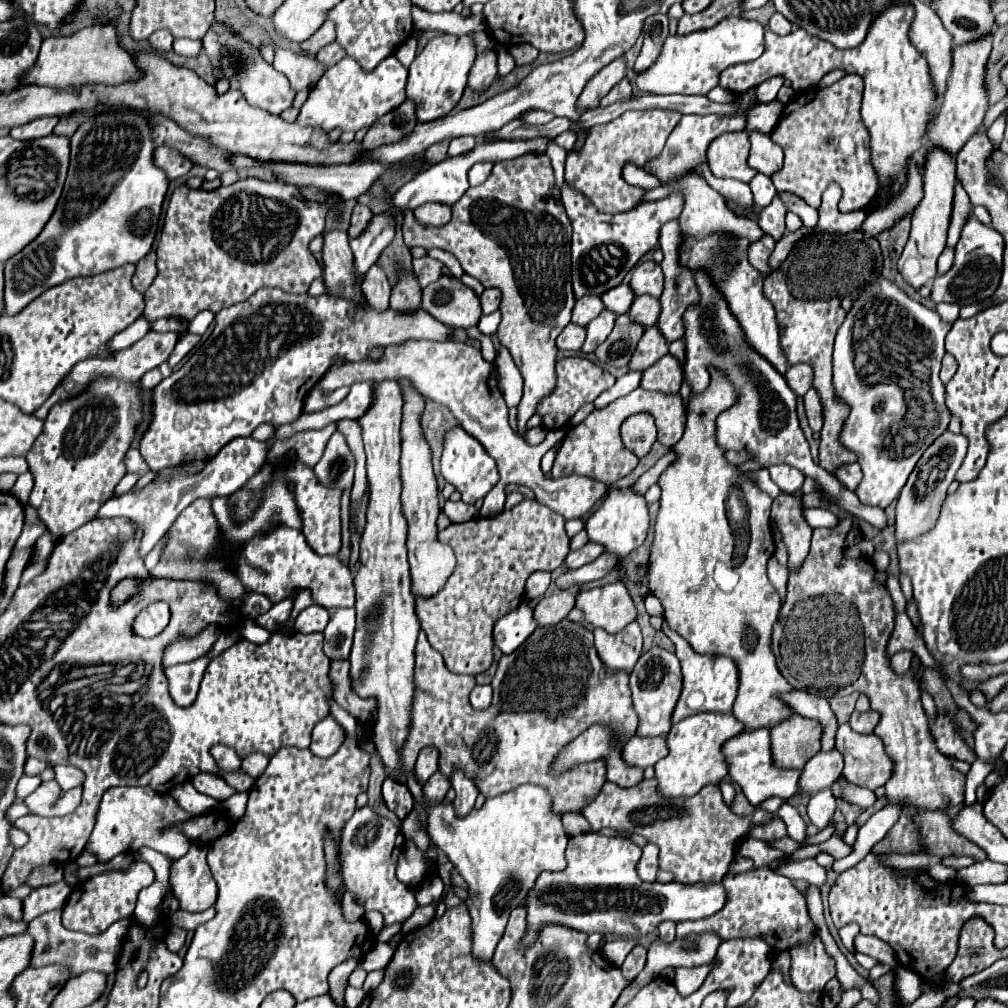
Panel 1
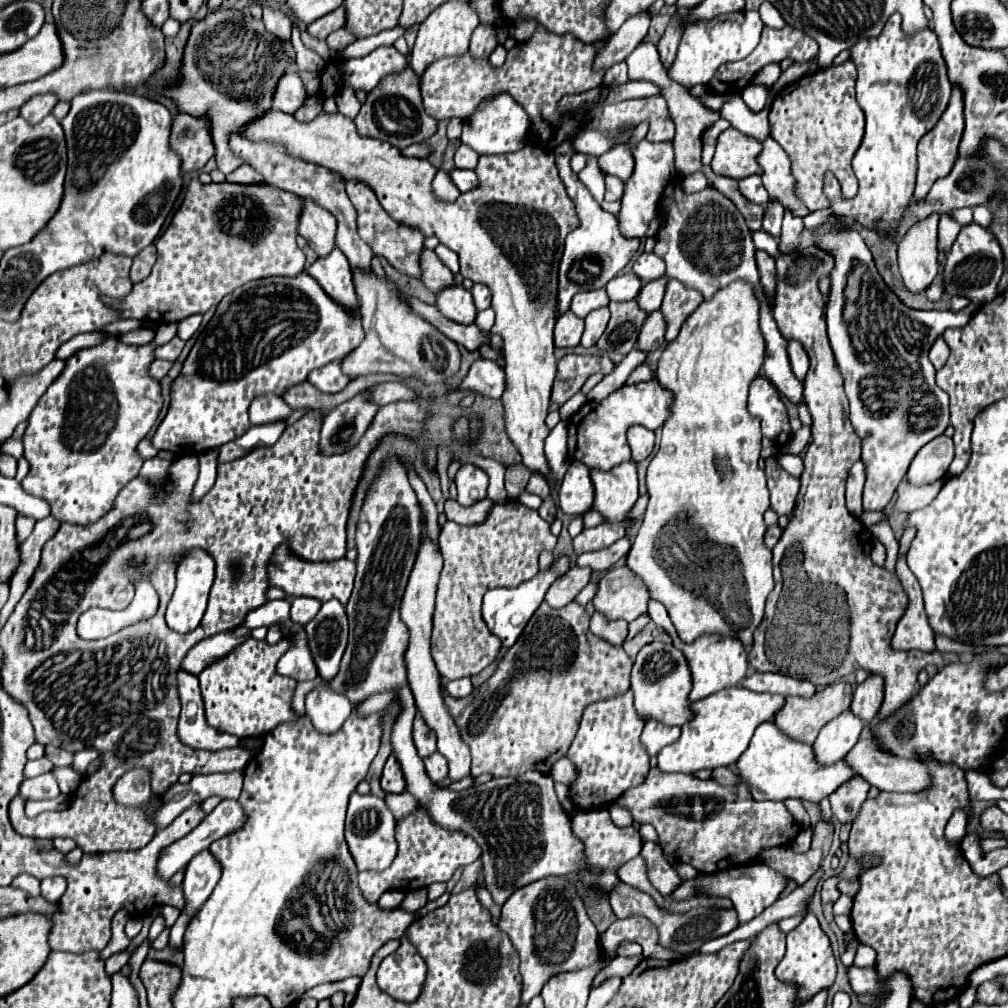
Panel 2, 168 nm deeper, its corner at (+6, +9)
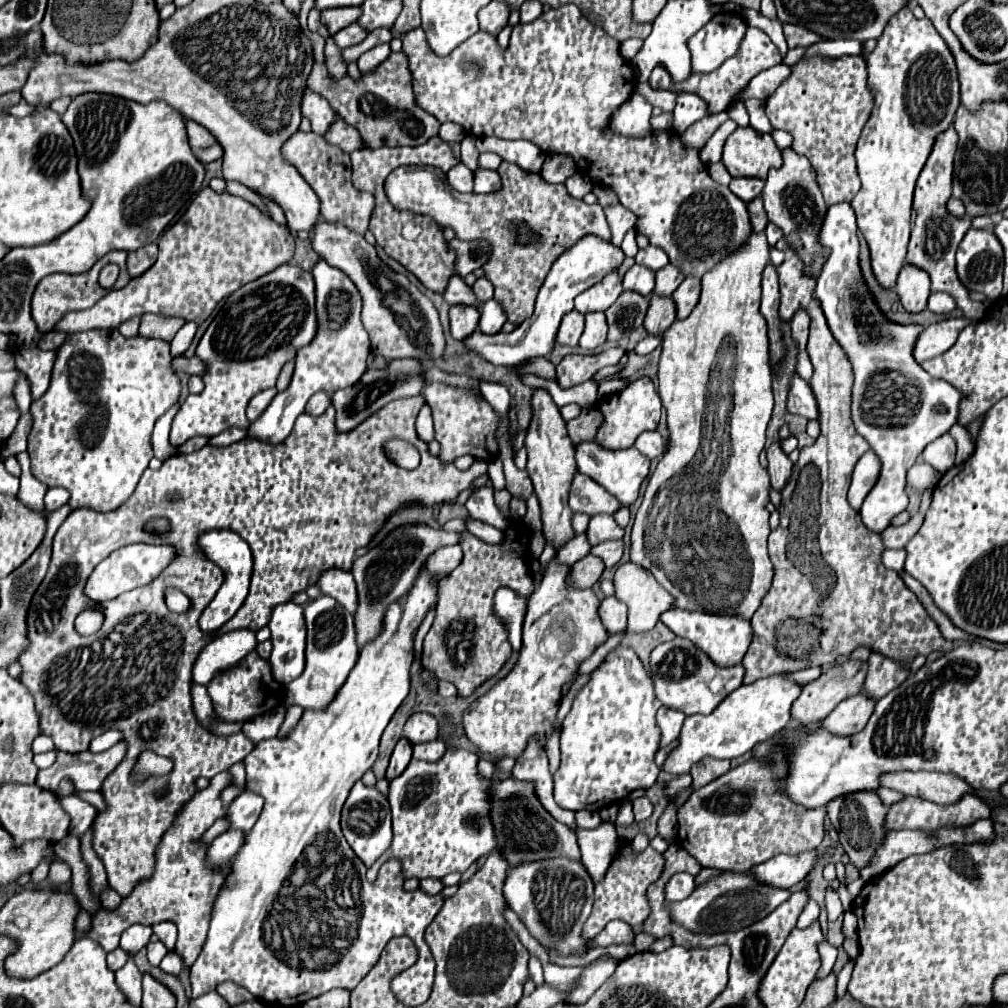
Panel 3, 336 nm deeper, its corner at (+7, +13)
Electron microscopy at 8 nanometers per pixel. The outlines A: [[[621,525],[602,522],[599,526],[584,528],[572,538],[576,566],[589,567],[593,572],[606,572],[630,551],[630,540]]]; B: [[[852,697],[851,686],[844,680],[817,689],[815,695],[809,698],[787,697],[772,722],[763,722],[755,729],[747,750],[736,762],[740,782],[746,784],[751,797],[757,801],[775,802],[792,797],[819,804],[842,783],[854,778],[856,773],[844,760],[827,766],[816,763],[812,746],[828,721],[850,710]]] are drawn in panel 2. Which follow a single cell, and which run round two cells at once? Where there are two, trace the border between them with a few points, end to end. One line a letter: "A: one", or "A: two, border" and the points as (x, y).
A: two, border (625, 537), (618, 538), (608, 546), (589, 552), (582, 552), (576, 556)
B: two, border (772, 721), (791, 739), (811, 746)

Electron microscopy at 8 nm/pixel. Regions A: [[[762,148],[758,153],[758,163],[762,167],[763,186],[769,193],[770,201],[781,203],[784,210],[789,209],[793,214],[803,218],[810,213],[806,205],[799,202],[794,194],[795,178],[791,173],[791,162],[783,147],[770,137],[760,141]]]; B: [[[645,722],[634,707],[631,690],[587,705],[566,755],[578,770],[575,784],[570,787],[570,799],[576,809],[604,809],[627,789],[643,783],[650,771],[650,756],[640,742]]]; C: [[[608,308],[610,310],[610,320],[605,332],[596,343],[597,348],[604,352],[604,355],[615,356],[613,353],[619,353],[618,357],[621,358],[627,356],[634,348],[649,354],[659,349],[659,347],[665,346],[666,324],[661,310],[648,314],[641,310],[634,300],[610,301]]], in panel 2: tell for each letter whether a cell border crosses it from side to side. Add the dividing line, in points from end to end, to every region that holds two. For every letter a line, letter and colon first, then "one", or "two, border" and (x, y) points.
A: one
B: one
C: two, border (648, 314), (640, 326), (635, 341), (636, 347)

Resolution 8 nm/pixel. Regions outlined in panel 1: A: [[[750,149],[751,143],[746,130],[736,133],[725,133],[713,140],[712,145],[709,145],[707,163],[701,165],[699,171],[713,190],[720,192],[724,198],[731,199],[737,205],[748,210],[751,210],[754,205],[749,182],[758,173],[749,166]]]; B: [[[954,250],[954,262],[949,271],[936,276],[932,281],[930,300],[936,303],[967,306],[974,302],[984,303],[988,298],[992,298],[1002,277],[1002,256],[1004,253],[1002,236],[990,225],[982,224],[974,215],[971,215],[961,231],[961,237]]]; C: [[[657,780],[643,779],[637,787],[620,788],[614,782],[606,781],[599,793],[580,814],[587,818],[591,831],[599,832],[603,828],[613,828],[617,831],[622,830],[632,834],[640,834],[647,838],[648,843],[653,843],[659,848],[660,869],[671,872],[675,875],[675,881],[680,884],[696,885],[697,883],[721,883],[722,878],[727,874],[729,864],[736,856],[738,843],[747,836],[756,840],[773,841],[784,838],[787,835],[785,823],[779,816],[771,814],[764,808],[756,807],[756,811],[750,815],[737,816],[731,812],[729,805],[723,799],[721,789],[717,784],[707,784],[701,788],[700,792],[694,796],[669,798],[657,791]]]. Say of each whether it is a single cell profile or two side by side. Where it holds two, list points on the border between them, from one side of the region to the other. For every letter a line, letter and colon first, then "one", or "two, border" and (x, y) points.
A: two, border (707, 162), (710, 171), (717, 177), (734, 178), (748, 183)
B: one
C: two, border (774, 815), (768, 823), (756, 824), (749, 831), (750, 835)

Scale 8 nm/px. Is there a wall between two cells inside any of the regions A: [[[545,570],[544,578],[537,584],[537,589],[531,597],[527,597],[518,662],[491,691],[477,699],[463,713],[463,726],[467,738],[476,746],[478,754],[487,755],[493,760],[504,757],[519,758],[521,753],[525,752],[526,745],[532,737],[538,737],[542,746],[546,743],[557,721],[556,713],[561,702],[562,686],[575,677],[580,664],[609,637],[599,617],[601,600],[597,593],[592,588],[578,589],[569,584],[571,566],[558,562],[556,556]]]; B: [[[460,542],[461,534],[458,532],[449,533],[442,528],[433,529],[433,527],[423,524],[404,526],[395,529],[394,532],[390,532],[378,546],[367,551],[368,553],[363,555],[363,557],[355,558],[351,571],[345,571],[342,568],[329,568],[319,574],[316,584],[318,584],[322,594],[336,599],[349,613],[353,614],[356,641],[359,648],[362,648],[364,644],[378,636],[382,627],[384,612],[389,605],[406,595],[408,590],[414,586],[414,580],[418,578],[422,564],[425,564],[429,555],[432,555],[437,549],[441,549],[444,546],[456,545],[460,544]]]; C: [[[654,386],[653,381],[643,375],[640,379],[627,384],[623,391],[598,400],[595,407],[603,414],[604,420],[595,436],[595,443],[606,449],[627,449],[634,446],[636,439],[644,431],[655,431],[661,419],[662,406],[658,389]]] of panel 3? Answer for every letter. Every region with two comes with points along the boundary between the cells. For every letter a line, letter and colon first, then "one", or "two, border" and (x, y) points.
A: one
B: two, border (351, 571), (358, 597), (358, 606), (353, 614)
C: one

